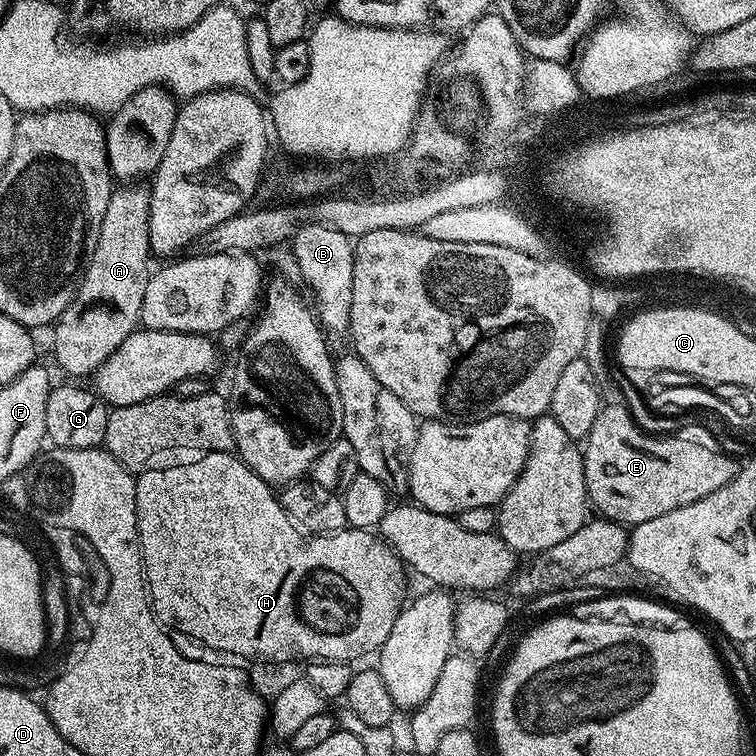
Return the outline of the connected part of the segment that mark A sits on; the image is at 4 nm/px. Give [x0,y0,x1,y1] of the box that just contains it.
[52,182,150,377]

